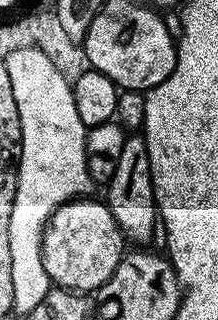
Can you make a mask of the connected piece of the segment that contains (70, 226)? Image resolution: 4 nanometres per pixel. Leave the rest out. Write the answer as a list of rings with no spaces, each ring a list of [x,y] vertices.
[[[84,196],[73,202],[58,206],[43,230],[43,267],[49,272],[52,283],[60,290],[72,292],[94,292],[104,286],[113,276],[117,264],[125,253],[125,239],[119,231],[117,220],[113,220],[113,212],[109,212],[106,201],[90,202]]]

